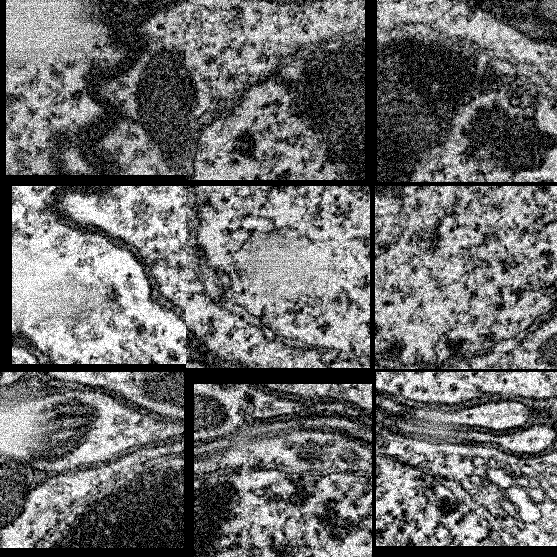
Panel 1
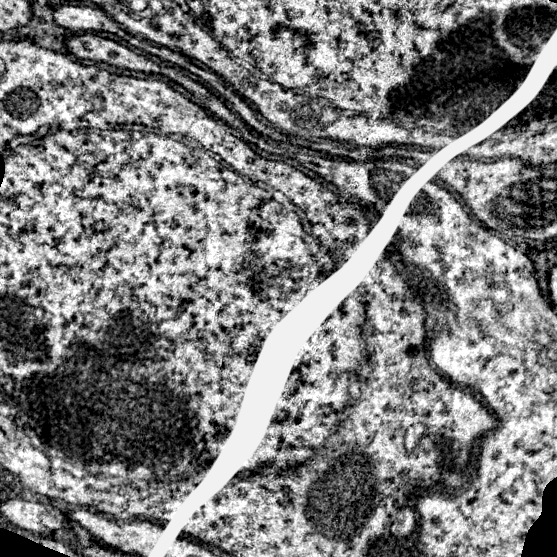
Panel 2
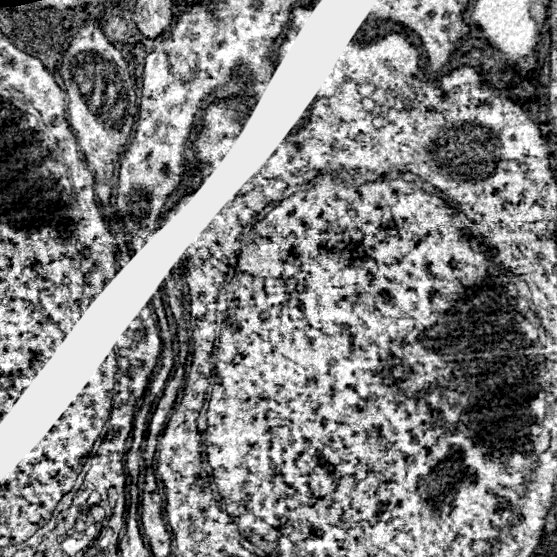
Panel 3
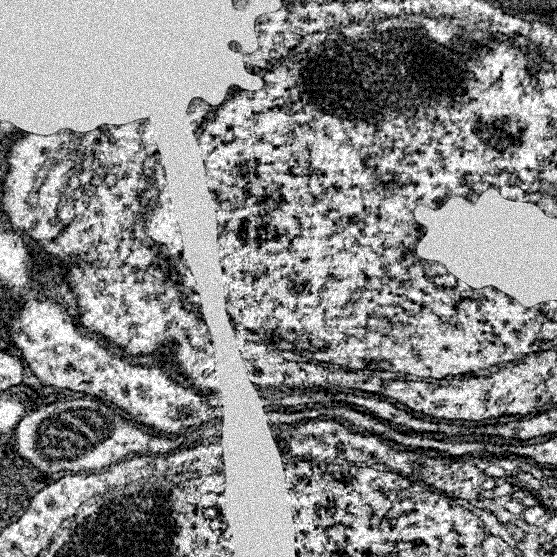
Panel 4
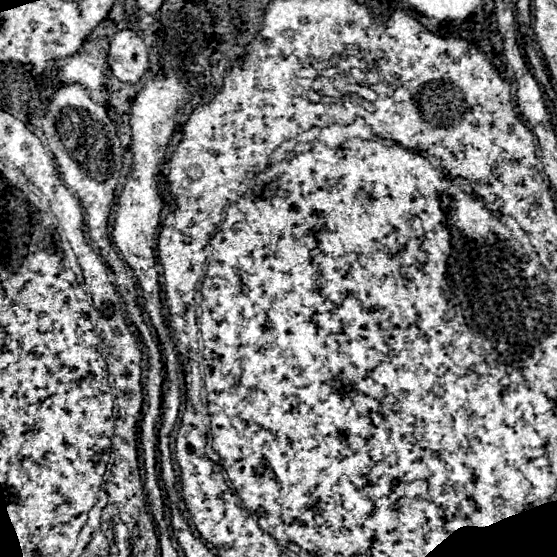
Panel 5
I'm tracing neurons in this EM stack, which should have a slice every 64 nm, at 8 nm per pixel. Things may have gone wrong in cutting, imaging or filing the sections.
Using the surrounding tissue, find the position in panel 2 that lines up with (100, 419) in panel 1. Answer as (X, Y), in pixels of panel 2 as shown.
(498, 199)

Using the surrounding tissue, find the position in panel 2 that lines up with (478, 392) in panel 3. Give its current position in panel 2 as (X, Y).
(90, 401)

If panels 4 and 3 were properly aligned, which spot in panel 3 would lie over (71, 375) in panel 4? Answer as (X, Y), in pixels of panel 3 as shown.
(158, 91)

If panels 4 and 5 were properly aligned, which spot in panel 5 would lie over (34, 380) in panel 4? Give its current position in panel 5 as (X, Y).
(125, 89)

